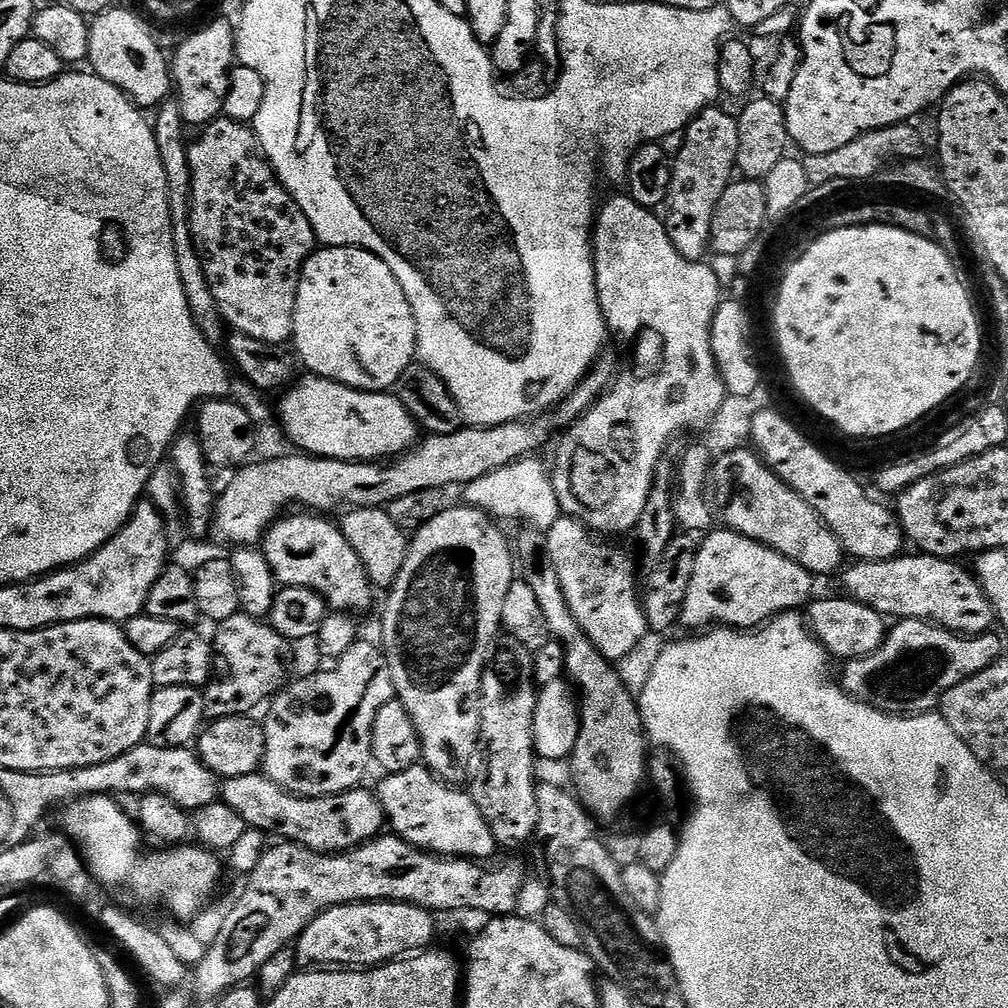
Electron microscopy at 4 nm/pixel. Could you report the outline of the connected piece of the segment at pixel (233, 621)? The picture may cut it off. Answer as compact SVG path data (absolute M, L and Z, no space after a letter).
M239 611L234 614L234 618L219 621L218 628L220 628L220 633L214 636L214 652L219 663L220 660L224 663L225 672L221 676L219 673L203 689L204 714L209 721L252 714L259 704L267 705L277 692L288 687L290 673L293 671L293 641L278 634L278 630L274 630L271 623L254 616L247 616L246 613Z

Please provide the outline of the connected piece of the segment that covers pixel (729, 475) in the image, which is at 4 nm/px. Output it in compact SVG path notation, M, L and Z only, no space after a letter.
M743 447L732 453L717 455L710 469L710 492L714 497L714 508L719 519L720 516L724 519L723 527L725 529L742 534L762 546L770 546L770 550L778 550L778 554L798 562L798 566L802 566L816 578L832 576L836 571L837 575L845 567L844 548L826 526L826 522L822 522L822 518L814 510L814 506L810 506L810 502L806 502L806 498L802 498L794 489L786 486L786 482L779 480L755 451Z

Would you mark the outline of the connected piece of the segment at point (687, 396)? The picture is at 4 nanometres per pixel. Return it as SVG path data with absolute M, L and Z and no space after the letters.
M627 194L612 196L608 201L601 203L594 221L592 230L592 261L594 262L594 274L596 275L596 293L600 309L604 315L604 323L607 331L612 332L628 347L628 361L623 361L618 375L612 382L611 388L592 405L592 409L585 412L571 428L563 433L560 440L560 449L556 452L556 469L550 472L550 487L554 494L558 494L558 502L563 515L572 516L580 524L585 524L592 529L593 533L603 534L608 538L620 538L623 532L631 533L642 518L642 510L646 510L648 496L652 493L652 485L656 483L656 469L665 459L664 451L668 443L679 432L703 433L718 414L726 397L724 383L720 377L720 371L716 365L716 359L710 346L710 330L714 322L714 314L718 310L722 299L722 287L715 277L714 270L707 264L698 260L687 260L674 250L674 242L670 242L668 225L663 219L656 217L657 213L651 208L643 208L638 202L634 202Z

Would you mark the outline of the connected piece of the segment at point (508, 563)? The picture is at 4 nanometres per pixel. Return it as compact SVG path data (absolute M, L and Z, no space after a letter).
M449 506L444 509L442 514L438 514L438 518L434 518L430 522L426 522L426 526L417 528L411 537L408 545L408 553L406 554L406 562L402 566L402 570L398 574L398 578L393 582L390 591L387 593L388 605L384 608L384 644L382 643L382 651L384 657L388 659L390 666L390 674L392 675L392 691L395 699L399 700L402 706L406 706L406 710L410 714L410 718L414 722L414 730L418 730L418 738L420 739L420 754L422 763L440 780L445 780L447 784L453 786L463 785L464 779L468 776L468 771L473 771L474 761L478 756L478 745L480 742L480 683L484 677L484 670L490 663L490 657L493 655L494 647L492 643L496 640L496 635L501 635L502 625L502 604L506 602L506 594L510 590L512 581L517 579L518 564L514 559L514 548L504 537L504 532L499 528L501 525L497 523L488 513L470 508L467 506Z

